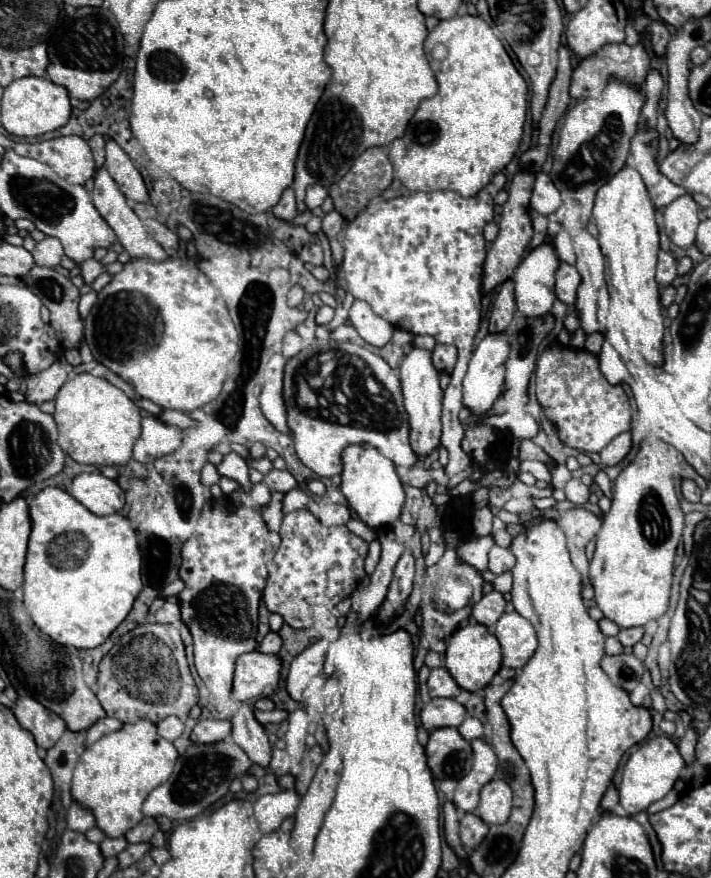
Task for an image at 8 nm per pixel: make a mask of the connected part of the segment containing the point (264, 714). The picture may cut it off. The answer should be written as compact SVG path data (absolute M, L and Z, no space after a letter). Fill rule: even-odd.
M253 709L255 711L255 719L259 719L259 723L277 723L277 721L281 721L281 719L285 719L287 717L287 713L285 711L257 711L257 709Z

